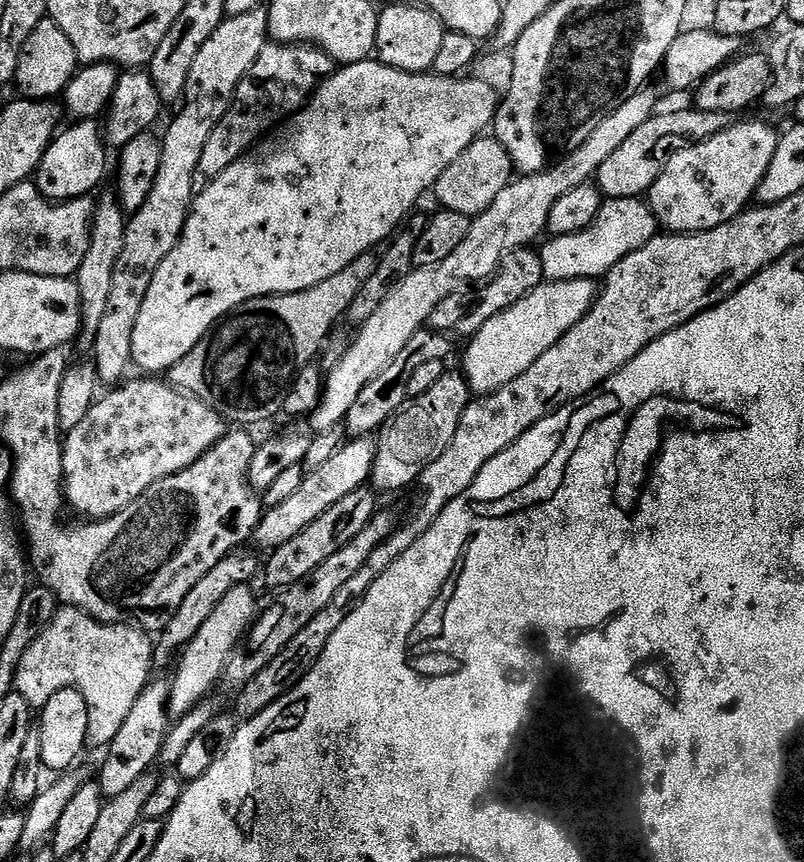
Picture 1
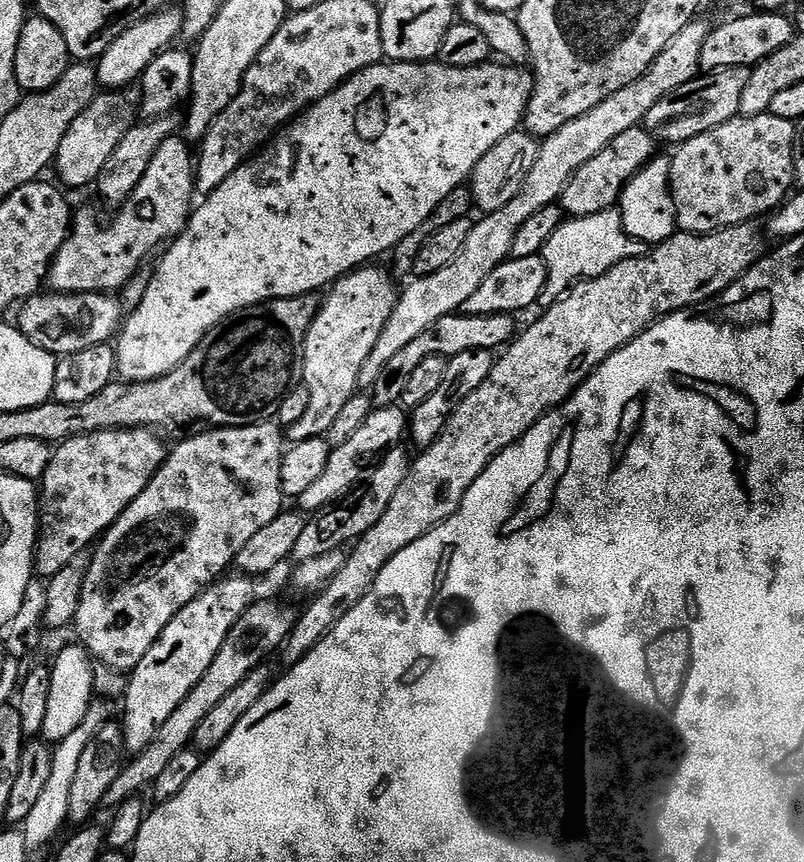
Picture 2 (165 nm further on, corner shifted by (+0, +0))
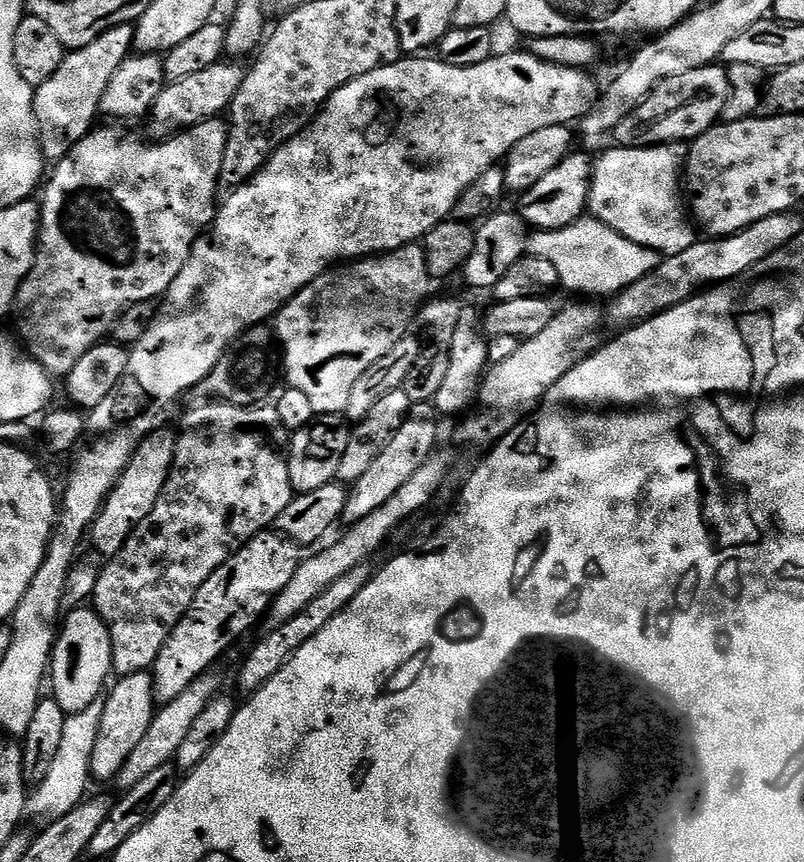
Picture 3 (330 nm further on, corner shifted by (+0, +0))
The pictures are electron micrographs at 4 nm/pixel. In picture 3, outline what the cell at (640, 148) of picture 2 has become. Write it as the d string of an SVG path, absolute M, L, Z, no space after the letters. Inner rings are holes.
M573 150L569 152L550 174L545 174L539 182L534 182L530 190L519 193L518 211L529 229L537 232L553 232L562 230L574 222L578 222L588 212L588 199L592 189L593 157L586 153Z

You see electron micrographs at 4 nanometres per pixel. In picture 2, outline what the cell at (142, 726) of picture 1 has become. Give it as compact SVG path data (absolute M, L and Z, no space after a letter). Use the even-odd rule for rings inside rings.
M243 574L235 575L215 581L205 588L198 598L194 598L194 602L187 604L170 622L170 626L162 630L154 646L146 650L146 658L142 658L142 662L138 662L138 666L132 669L127 677L129 680L124 688L124 720L122 719L125 753L135 754L146 750L146 746L150 746L150 742L158 734L158 726L164 725L169 720L170 714L174 714L174 710L182 706L186 694L190 694L194 686L198 686L202 674L210 670L210 662L214 662L218 650L222 650L222 642L230 634L238 618L242 618L244 611L257 599L258 593L252 585L255 583Z

